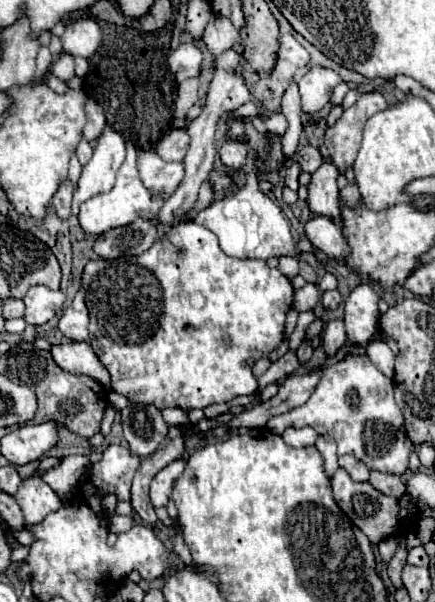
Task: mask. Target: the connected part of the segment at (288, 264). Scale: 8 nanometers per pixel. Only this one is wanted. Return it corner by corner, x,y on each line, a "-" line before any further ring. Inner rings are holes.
280,257
278,269
280,269
288,279
292,279
292,277
298,275
298,259
294,259
294,257

